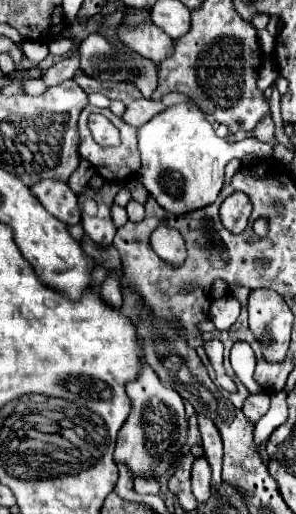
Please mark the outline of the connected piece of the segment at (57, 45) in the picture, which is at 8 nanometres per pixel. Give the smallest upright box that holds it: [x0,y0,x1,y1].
[48,37,73,56]

